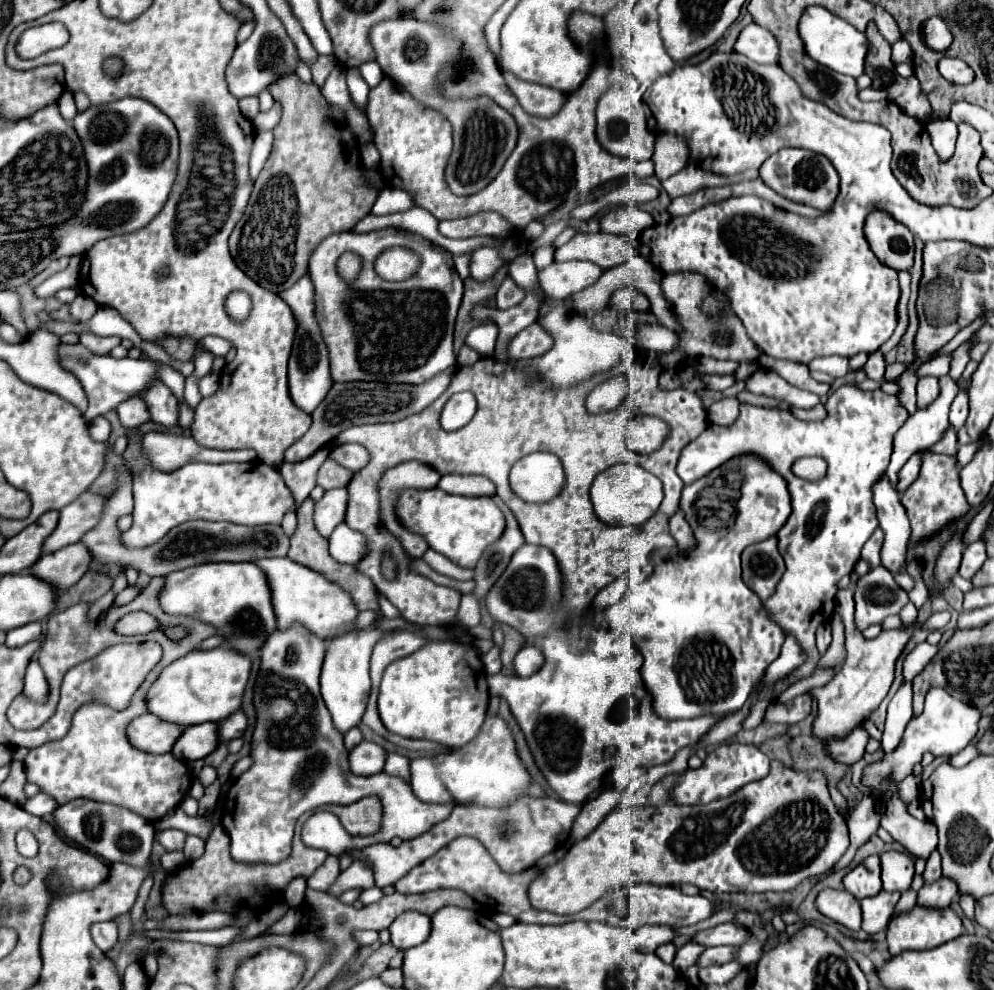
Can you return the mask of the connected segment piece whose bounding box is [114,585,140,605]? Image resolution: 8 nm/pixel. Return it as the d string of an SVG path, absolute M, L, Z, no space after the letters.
M128 585L122 593L118 593L118 597L116 597L116 605L126 605L126 603L130 603L136 595L140 593L140 589L138 587L134 587L134 585Z

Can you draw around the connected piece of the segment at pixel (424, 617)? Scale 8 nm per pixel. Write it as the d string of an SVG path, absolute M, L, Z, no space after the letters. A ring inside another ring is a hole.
M486 357L486 359L478 359L470 367L460 367L446 393L440 395L432 405L428 405L428 409L396 423L350 427L344 433L340 433L340 437L336 437L338 443L360 443L370 451L372 465L358 471L354 481L348 485L350 501L348 501L346 523L368 537L370 551L358 563L358 569L374 581L378 591L388 597L388 601L400 611L400 617L404 621L416 625L432 625L432 627L458 627L456 613L462 597L456 589L436 585L430 579L412 573L408 569L410 559L402 551L400 543L378 521L378 491L376 491L378 479L386 469L410 459L434 467L440 475L458 473L458 475L488 477L496 485L496 493L500 495L500 499L512 509L514 517L518 519L526 543L548 547L558 559L564 577L564 597L562 597L564 611L588 609L600 589L604 589L610 581L622 576L622 566L624 567L622 563L643 562L643 559L636 559L635 554L643 554L643 546L651 547L652 534L660 533L667 528L668 517L678 507L680 491L684 483L680 481L680 477L676 477L678 457L664 457L664 447L652 455L636 455L634 451L624 447L622 405L598 415L588 413L584 405L588 393L596 385L608 381L618 373L620 369L614 367L612 371L600 377L592 377L576 385L576 389L558 391L558 389L550 389L538 378L534 381L525 379L525 373L518 368L510 367L508 363L500 363ZM458 391L474 393L478 401L478 411L466 427L448 433L440 427L440 411L444 403ZM534 451L554 453L562 462L566 485L554 501L541 504L526 503L518 499L510 489L508 483L510 465L514 465L520 457L530 455ZM626 461L634 461L634 463L638 461L643 469L650 473L658 473L658 479L664 485L664 501L660 505L660 511L642 525L608 526L596 517L588 491L594 477L600 471ZM382 553L390 553L392 561L396 563L394 579L382 577L380 571Z

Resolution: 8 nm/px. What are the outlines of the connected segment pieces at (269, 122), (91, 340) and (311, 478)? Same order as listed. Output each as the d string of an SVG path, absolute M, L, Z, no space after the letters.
M276 101L270 111L258 113L258 115L252 119L252 123L254 123L254 127L256 127L258 131L268 131L268 129L274 129L274 127L278 125L280 117L282 117L282 105Z
M84 333L80 343L96 355L110 355L110 351L120 345L120 337L92 337L90 333Z
M322 447L316 453L312 453L310 457L306 457L304 461L298 463L288 463L284 461L280 465L280 473L288 485L288 489L292 491L296 505L300 505L300 501L304 501L304 497L310 495L310 491L316 485L316 473L320 469L320 465L324 463L324 459L328 457L330 449Z

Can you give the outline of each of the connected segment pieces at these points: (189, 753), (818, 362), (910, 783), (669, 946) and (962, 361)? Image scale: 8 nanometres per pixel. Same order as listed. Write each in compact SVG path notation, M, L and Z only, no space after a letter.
M200 723L184 731L184 737L172 747L172 755L184 761L196 761L210 755L218 745L218 723Z
M822 357L822 359L814 359L814 361L808 363L808 367L812 371L828 373L830 377L844 377L850 371L846 357Z
M914 775L906 777L906 779L898 785L898 795L900 795L900 799L902 799L904 803L912 803L912 801L916 801L918 795L920 795L920 784L920 777L914 777Z
M671 942L660 945L655 951L658 957L665 963L672 963L676 952L677 948Z
M970 339L970 341L962 343L962 345L952 353L952 371L950 371L950 375L952 375L954 379L958 379L958 377L962 375L966 363L970 361L970 349L974 347L974 343L978 343L978 339Z

